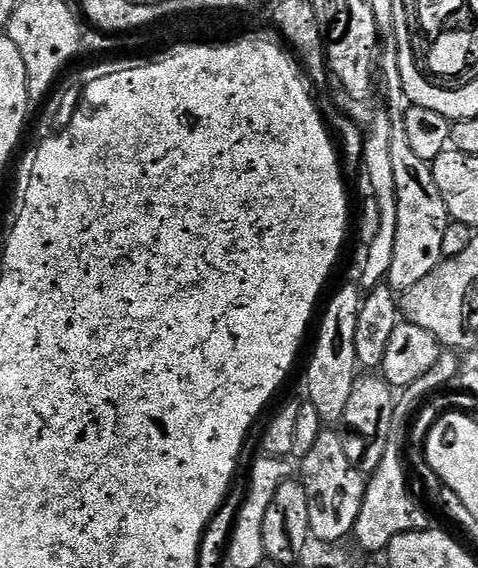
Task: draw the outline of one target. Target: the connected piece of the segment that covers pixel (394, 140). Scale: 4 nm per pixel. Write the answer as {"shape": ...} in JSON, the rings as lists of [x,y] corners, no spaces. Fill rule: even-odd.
{"shape":[[[401,124],[394,125],[391,136],[391,172],[395,174],[397,219],[391,228],[395,238],[395,252],[387,285],[394,292],[404,292],[415,288],[423,276],[430,274],[442,262],[443,234],[451,219],[443,204],[443,196],[439,196],[439,188],[435,188],[432,165],[415,156],[411,144],[407,144],[407,132]]]}

